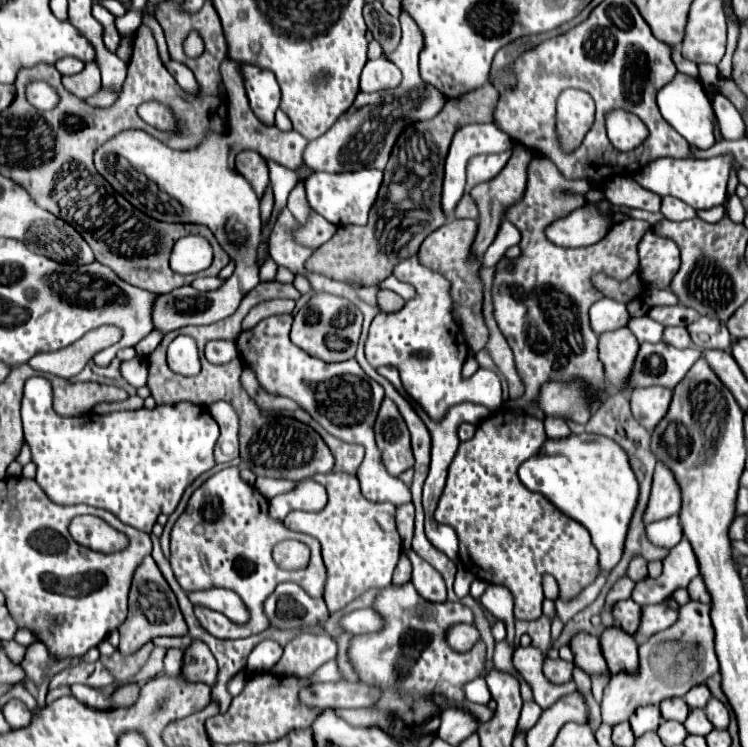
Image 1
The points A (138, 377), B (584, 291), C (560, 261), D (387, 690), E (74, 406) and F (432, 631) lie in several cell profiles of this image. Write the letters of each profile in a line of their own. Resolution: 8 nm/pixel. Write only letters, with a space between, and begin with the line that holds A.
A
B C
D F
E

